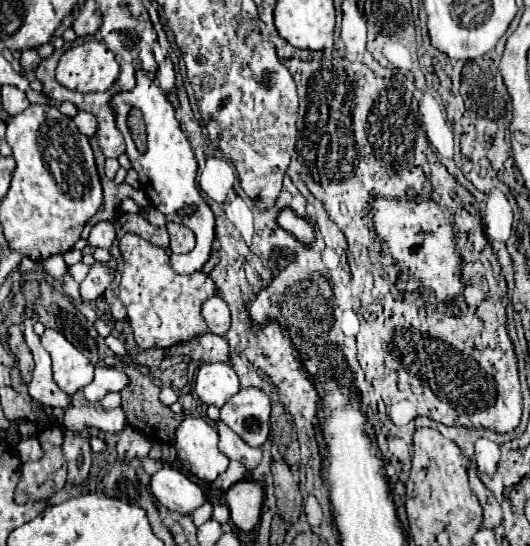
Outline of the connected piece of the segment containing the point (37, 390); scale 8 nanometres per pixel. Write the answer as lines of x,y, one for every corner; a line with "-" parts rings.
28,314
30,318
26,318
24,324
24,338
30,346
36,368
32,372
32,382
28,384
30,396
34,400
40,400
44,404
52,404
52,406
60,406
60,408
70,408
72,406
72,398
68,394
64,394
58,384
52,378
52,362
50,362
50,354
42,348
41,340
34,334
32,326
34,326
34,318
32,314

